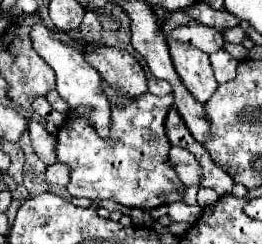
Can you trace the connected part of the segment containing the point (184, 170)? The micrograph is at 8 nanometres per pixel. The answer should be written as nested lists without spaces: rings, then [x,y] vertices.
[[[171,148],[169,152],[169,162],[173,166],[173,170],[177,172],[179,180],[185,184],[185,186],[191,186],[191,184],[199,184],[199,178],[201,178],[201,166],[199,162],[195,160],[195,156],[183,148]]]

